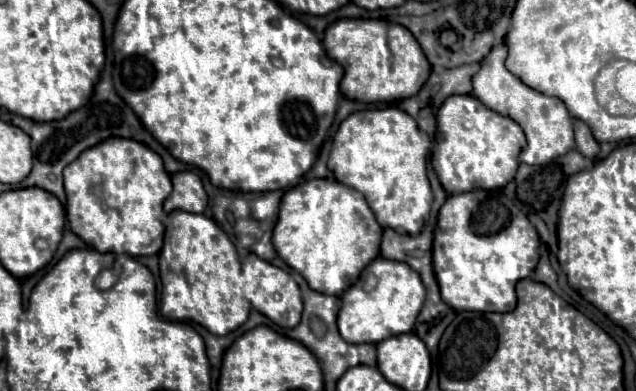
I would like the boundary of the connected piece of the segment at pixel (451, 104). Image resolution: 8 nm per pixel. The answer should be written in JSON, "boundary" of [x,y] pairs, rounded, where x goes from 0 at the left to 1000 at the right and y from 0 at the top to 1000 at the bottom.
{"boundary":[[[744,240],[706,246],[687,281],[681,435],[703,496],[791,481],[810,455],[825,343],[803,302],[759,271]]]}

